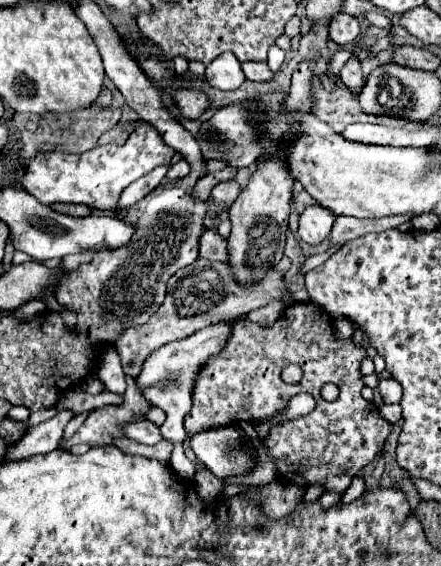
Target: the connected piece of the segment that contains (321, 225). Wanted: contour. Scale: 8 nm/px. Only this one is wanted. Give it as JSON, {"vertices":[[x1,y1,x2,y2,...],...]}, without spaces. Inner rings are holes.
{"vertices":[[319,204,307,206,299,218,299,236,303,242,317,246,329,236,333,222,335,214,331,214,327,208,321,208]]}

